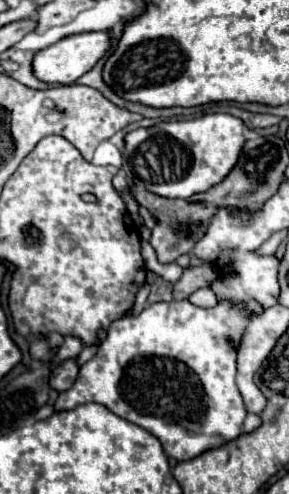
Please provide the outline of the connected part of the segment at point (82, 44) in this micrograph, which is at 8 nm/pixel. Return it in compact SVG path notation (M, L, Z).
M77 33L69 35L53 45L49 45L43 51L37 51L35 57L31 59L33 75L43 81L43 83L61 83L61 85L71 85L75 83L83 73L87 73L109 49L109 33Z

